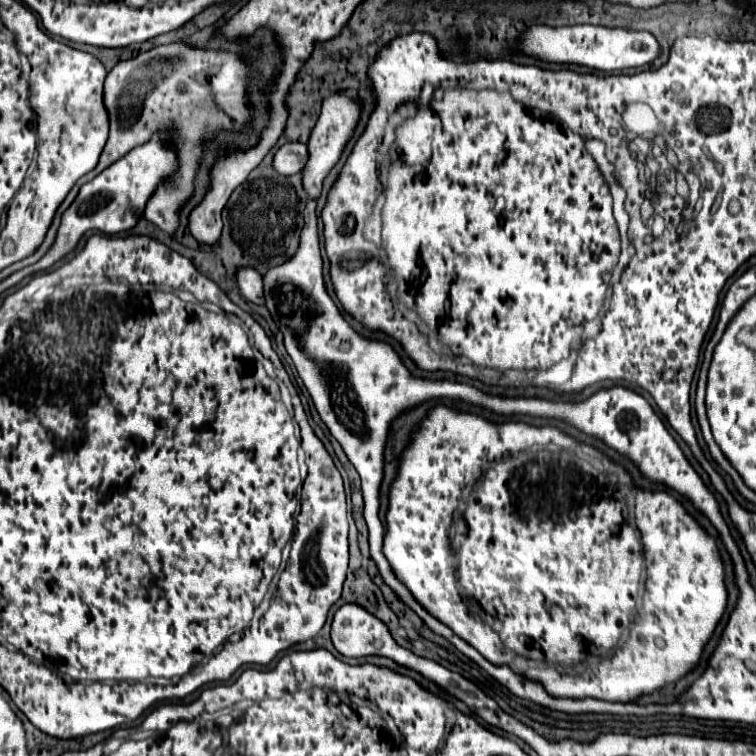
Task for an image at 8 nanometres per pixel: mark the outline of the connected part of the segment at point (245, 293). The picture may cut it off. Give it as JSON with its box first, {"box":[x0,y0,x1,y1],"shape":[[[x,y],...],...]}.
{"box":[236,269,264,305],"shape":[[[246,269],[246,271],[238,271],[236,275],[236,283],[242,291],[242,297],[256,303],[256,305],[264,305],[264,285],[262,285],[262,275],[256,269]]]}

